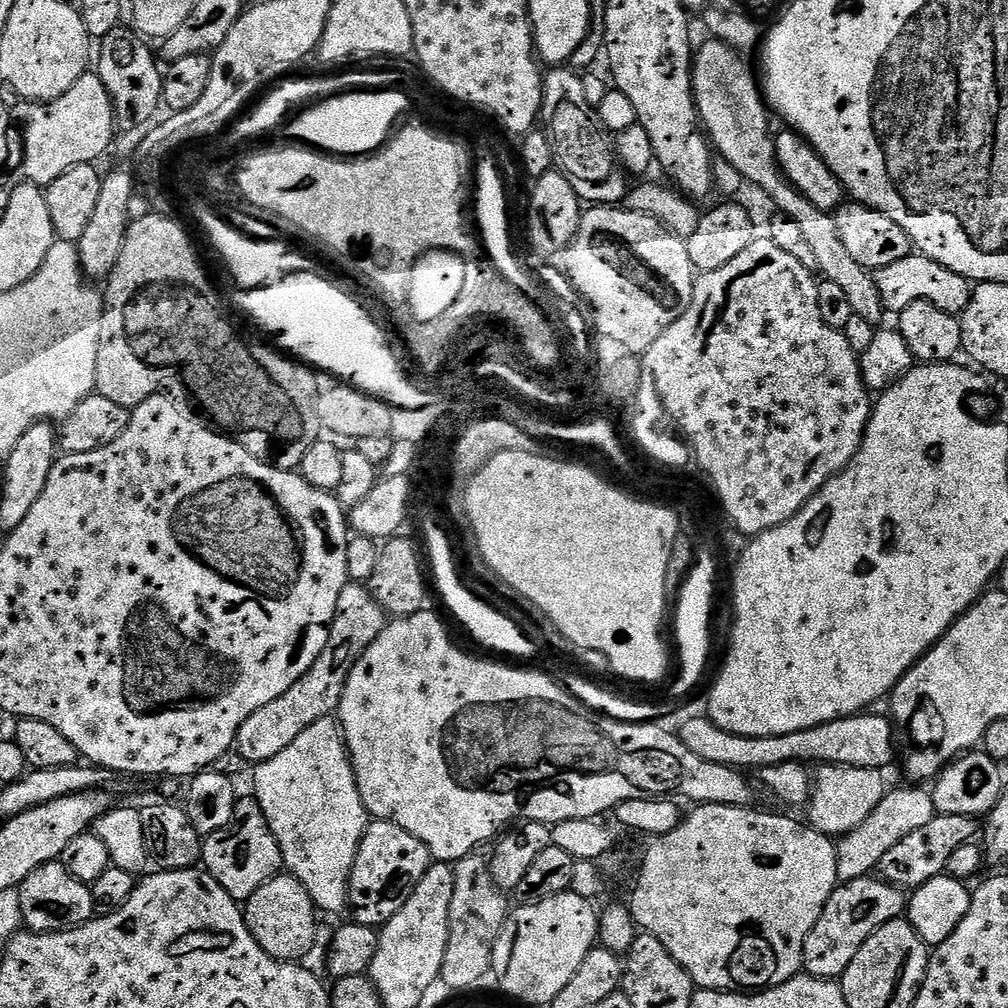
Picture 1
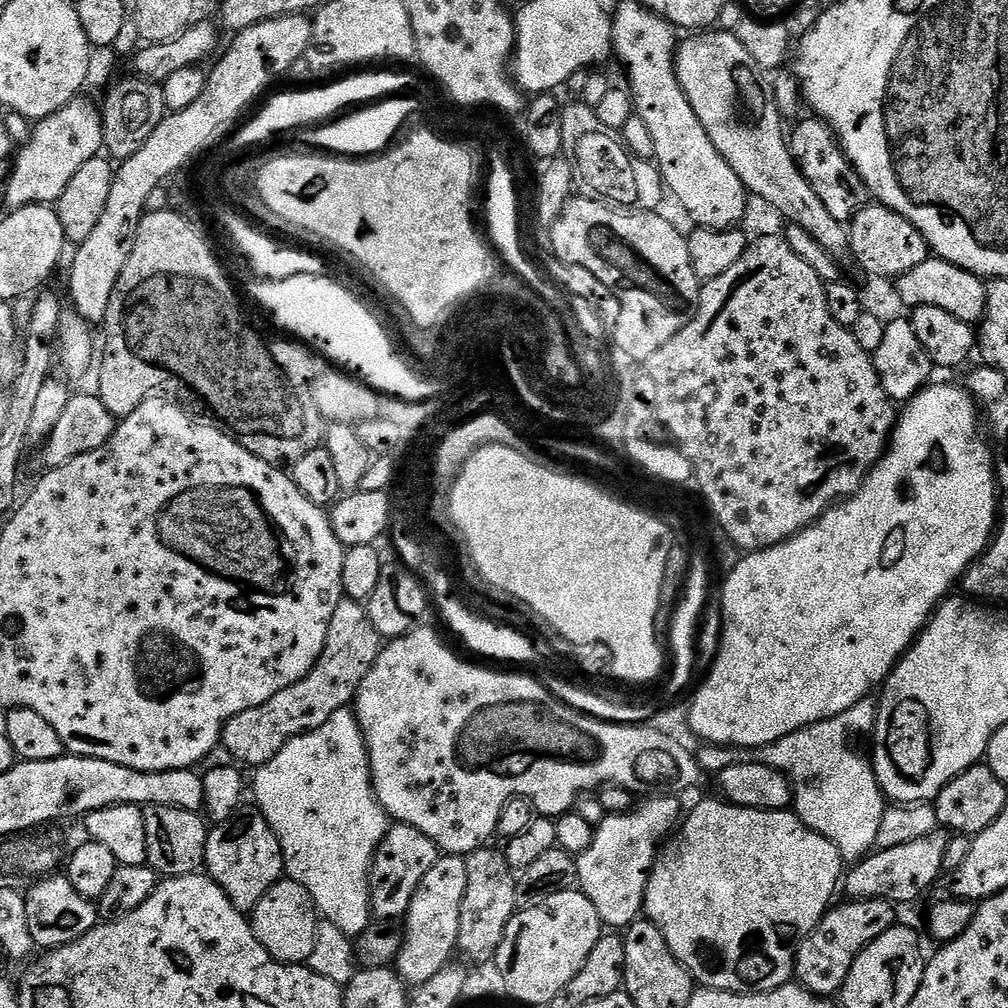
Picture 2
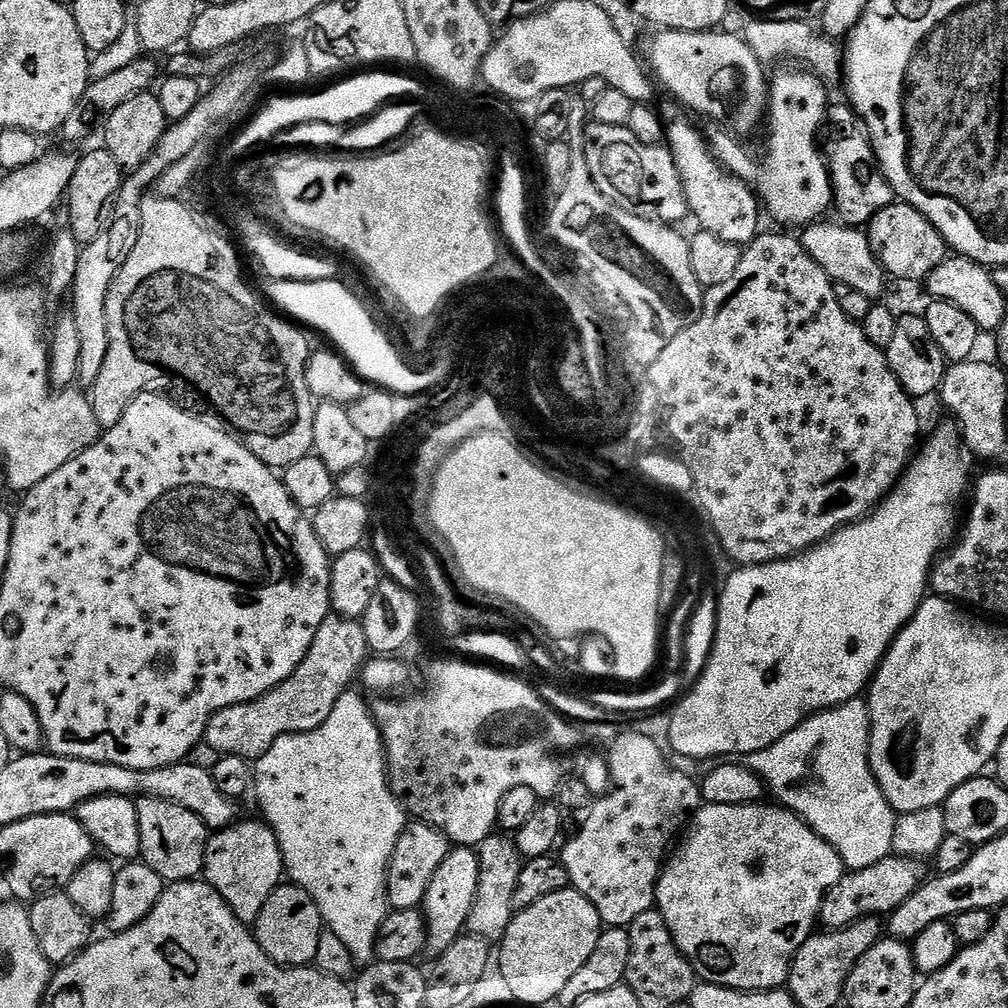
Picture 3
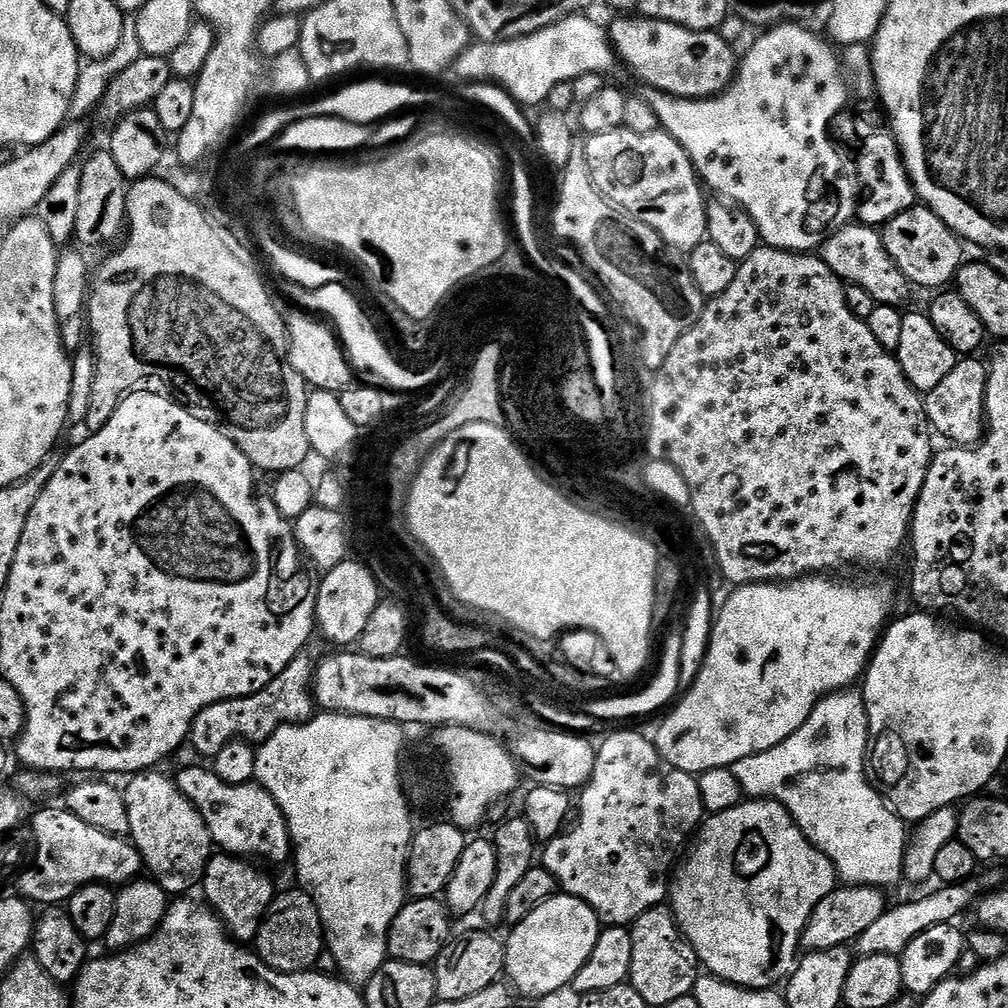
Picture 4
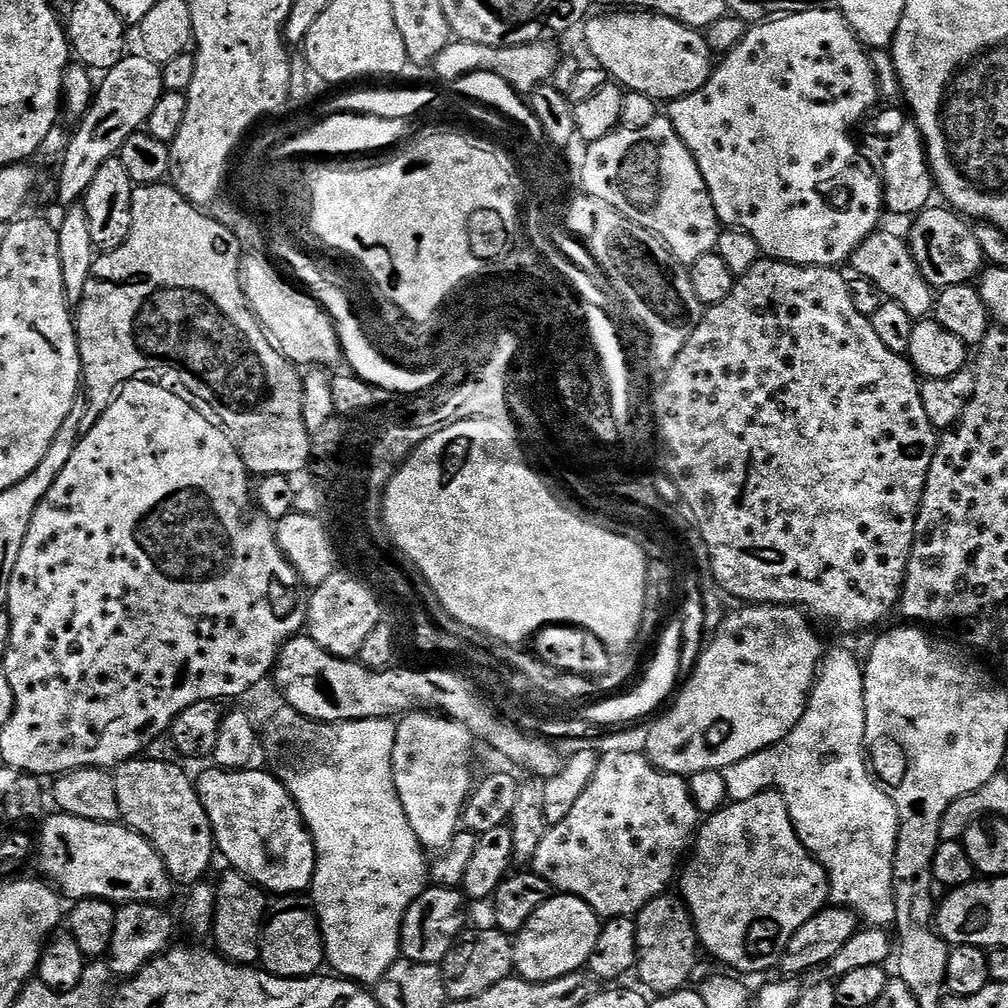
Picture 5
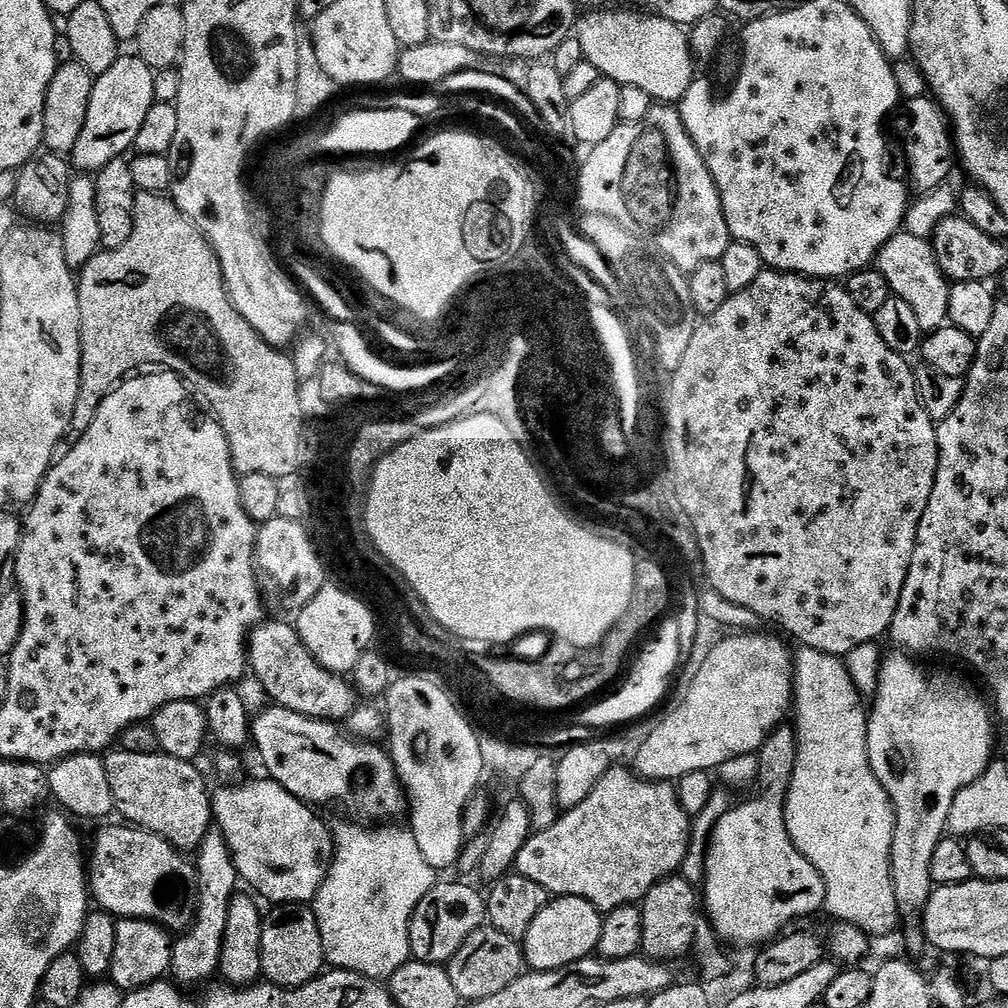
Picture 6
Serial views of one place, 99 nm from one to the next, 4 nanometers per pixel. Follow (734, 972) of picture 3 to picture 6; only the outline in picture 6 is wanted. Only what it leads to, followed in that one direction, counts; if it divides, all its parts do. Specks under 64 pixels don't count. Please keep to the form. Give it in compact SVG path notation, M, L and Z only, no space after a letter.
M795 727L775 728L759 757L760 796L732 806L713 826L702 883L702 904L721 941L752 949L777 939L791 920L824 907L822 874L797 850L786 830L784 799L796 761Z

